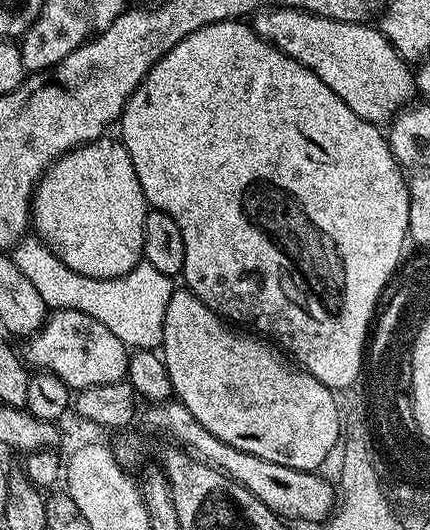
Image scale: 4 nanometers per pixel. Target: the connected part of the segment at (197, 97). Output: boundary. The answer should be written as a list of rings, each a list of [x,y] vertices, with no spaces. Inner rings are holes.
[[[243,20],[202,26],[185,36],[181,44],[165,52],[165,56],[153,64],[142,84],[129,96],[117,130],[123,133],[123,147],[129,152],[129,160],[133,160],[148,207],[173,216],[173,220],[177,220],[177,228],[181,228],[181,240],[185,240],[185,264],[181,278],[187,281],[184,282],[186,289],[228,323],[258,332],[278,344],[302,369],[308,370],[331,391],[340,392],[358,378],[360,381],[365,366],[365,347],[377,307],[388,283],[400,269],[403,241],[406,243],[409,238],[409,182],[406,177],[403,179],[404,171],[395,161],[384,131],[357,116],[341,96],[335,95],[333,89],[327,87],[313,71],[259,37]]]

